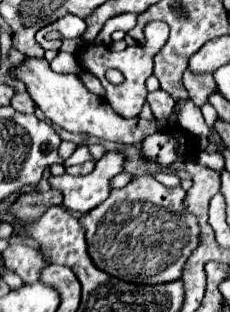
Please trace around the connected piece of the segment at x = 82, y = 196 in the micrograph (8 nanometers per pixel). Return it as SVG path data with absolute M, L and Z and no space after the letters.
M118 151L106 153L90 175L50 175L50 189L56 189L64 195L64 207L70 211L88 213L96 205L100 205L110 193L110 179L122 171L124 155Z

